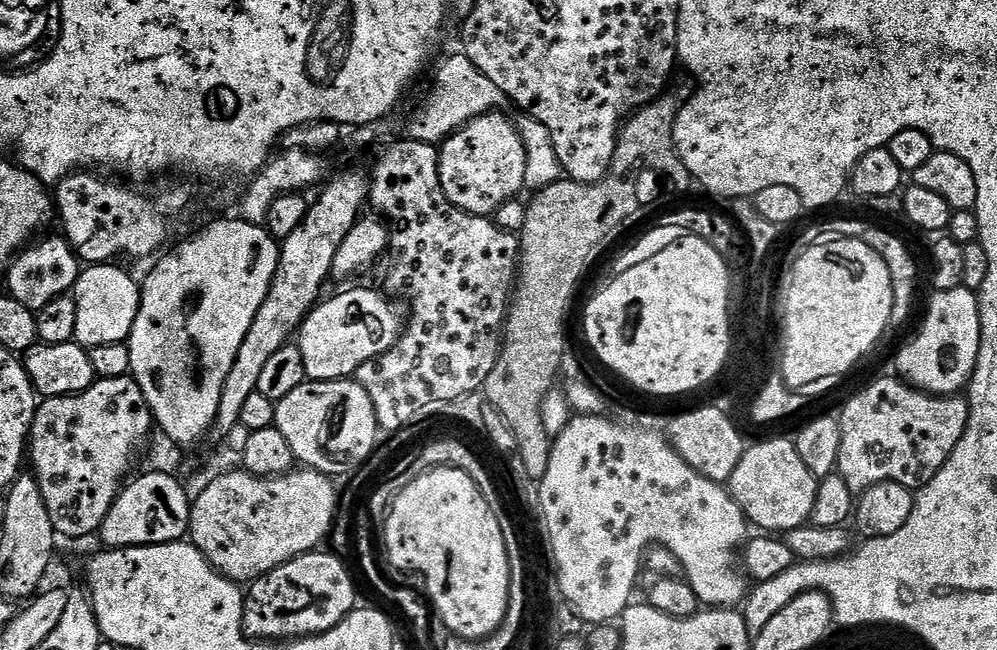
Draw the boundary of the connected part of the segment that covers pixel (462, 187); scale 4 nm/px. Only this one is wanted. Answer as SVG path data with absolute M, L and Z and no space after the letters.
M493 110L484 116L474 118L469 124L459 128L453 136L449 136L439 145L440 154L440 185L446 198L456 208L469 212L471 216L491 217L502 206L502 202L517 199L520 191L525 191L526 150L524 140L516 131L516 125L503 116L503 111Z

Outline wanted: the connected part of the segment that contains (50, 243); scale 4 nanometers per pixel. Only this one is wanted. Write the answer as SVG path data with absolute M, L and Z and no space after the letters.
M57 234L57 236L48 236L45 240L39 240L29 243L8 265L6 273L7 295L22 302L22 306L26 306L35 313L50 302L54 302L54 298L69 295L75 289L82 271L80 257L76 255L63 235Z

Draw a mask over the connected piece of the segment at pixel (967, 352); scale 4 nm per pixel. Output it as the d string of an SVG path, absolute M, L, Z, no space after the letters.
M963 286L954 290L936 292L933 297L933 300L928 304L928 313L924 316L924 325L921 326L920 333L913 338L912 344L906 345L897 354L897 370L895 369L895 371L913 388L918 388L922 392L931 392L934 396L954 396L961 390L967 389L978 358L978 350L980 349L980 301L977 293Z

